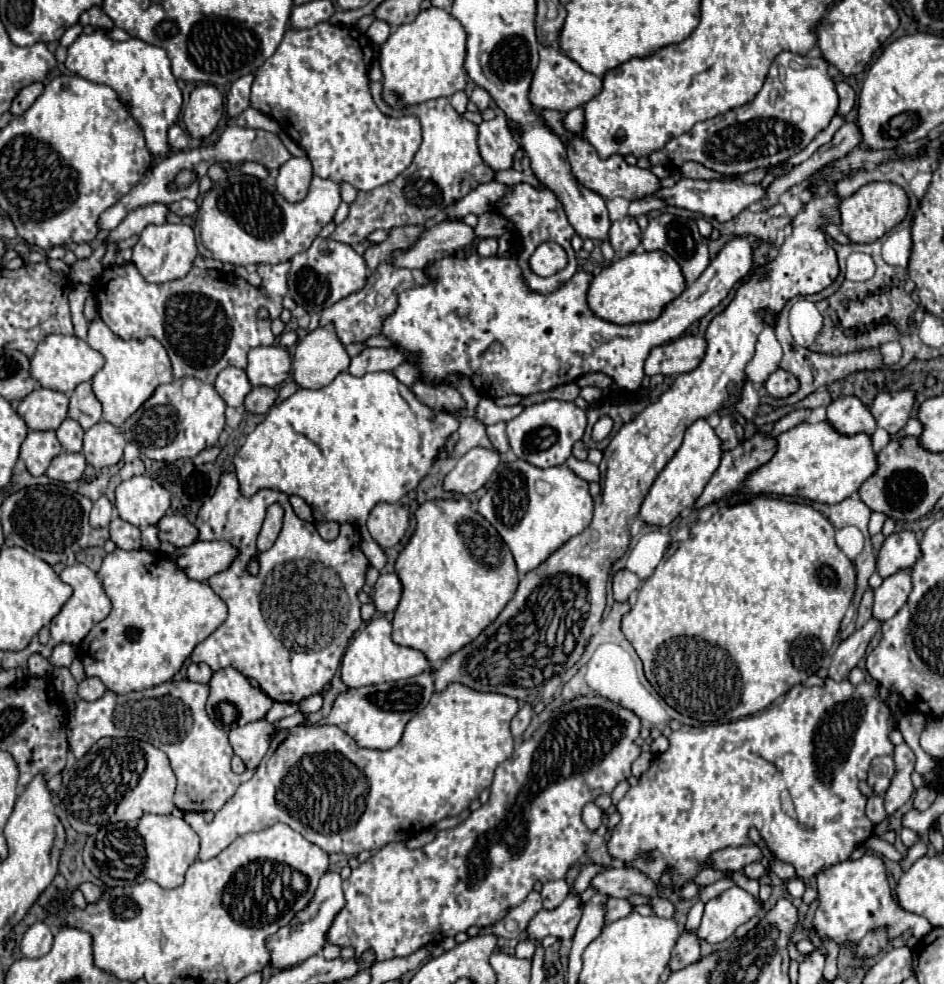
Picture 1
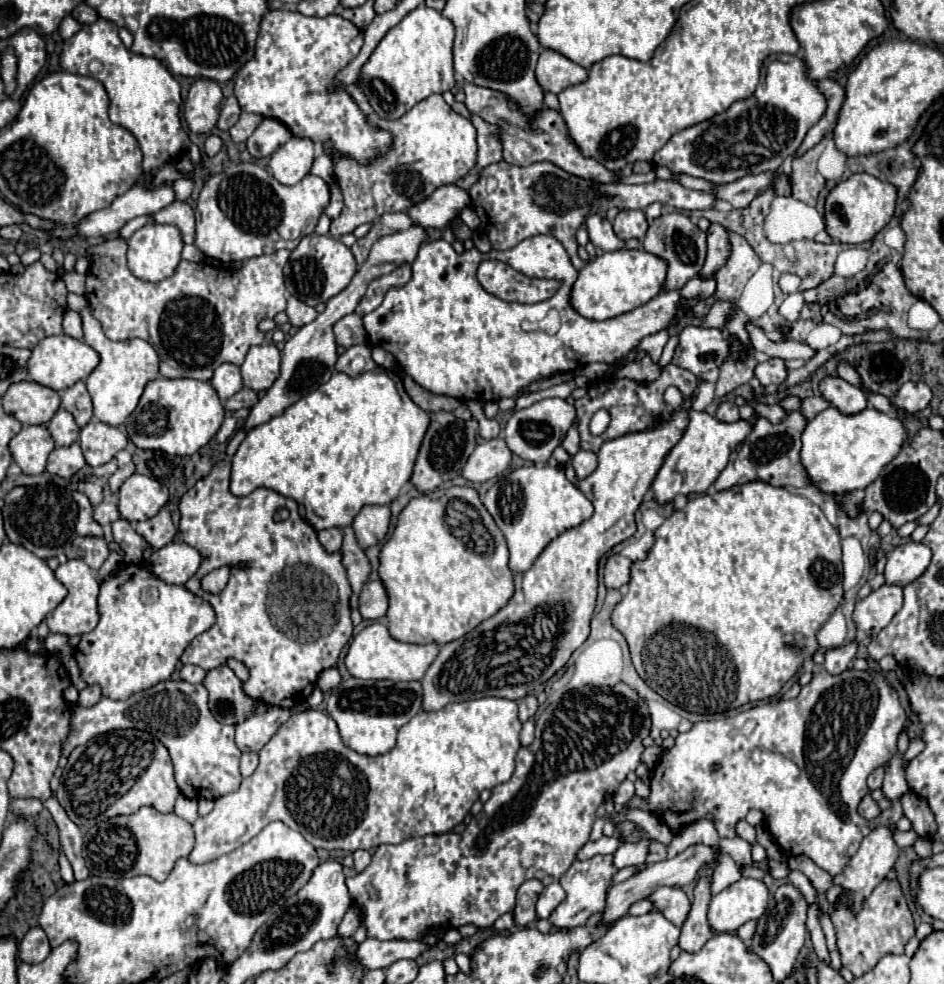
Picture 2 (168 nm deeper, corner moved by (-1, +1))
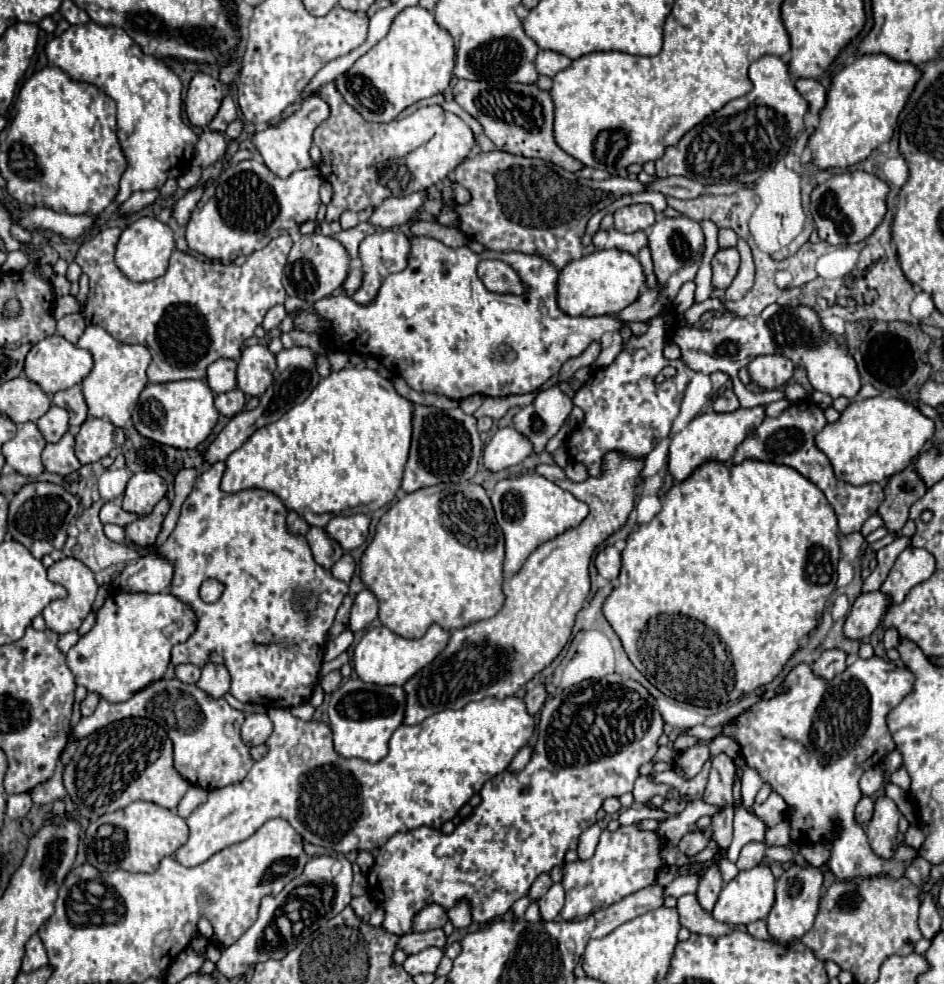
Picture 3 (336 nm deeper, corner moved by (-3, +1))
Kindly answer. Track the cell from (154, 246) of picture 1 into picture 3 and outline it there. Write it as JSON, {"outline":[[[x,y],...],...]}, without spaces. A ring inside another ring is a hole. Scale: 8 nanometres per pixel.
{"outline":[[[142,216],[134,222],[130,222],[116,244],[116,266],[120,268],[120,272],[130,278],[132,282],[148,282],[148,280],[156,280],[158,276],[164,274],[164,270],[168,268],[168,258],[174,250],[174,234],[170,230],[168,224],[160,222],[158,218],[150,218],[150,216]]]}

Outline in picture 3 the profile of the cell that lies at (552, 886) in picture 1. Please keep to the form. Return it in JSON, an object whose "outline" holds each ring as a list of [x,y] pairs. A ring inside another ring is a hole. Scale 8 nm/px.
{"outline":[[[554,884],[544,894],[544,898],[538,900],[538,906],[540,906],[540,916],[544,920],[554,920],[560,914],[562,906],[564,906],[564,888],[562,888],[562,884]]]}

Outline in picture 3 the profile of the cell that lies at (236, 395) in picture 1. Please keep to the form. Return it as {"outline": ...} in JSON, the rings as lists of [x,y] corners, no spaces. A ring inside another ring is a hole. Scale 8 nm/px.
{"outline":[[[220,358],[208,366],[208,386],[214,394],[230,392],[236,388],[236,360]]]}

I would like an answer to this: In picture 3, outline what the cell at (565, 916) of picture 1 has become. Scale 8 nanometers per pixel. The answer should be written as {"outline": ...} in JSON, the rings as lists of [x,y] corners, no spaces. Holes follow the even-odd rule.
{"outline":[[[638,822],[630,826],[620,826],[616,832],[602,830],[596,852],[586,862],[572,862],[564,866],[562,886],[566,890],[566,904],[562,908],[564,920],[586,920],[596,908],[610,906],[622,898],[650,886],[656,874],[664,866],[660,856],[664,848],[662,838],[656,832],[640,830]]]}

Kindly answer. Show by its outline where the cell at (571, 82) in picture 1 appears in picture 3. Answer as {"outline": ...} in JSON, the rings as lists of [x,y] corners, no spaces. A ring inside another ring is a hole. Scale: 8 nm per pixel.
{"outline":[[[540,50],[535,59],[535,67],[538,74],[546,74],[546,76],[554,77],[556,72],[564,70],[572,64],[570,58],[549,50]]]}

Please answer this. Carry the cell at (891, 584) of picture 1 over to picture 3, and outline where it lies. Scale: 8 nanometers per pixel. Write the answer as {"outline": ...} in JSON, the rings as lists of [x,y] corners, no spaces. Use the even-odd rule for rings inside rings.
{"outline":[[[880,590],[870,594],[860,594],[852,604],[850,614],[846,616],[842,628],[844,636],[850,640],[862,640],[870,636],[880,624],[886,608],[888,608],[888,596],[884,596]]]}

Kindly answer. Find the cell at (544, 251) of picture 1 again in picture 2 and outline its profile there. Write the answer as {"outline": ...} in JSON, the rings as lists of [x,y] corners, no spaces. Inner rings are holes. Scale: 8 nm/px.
{"outline":[[[550,236],[526,238],[526,242],[520,242],[514,250],[490,250],[488,254],[476,248],[456,254],[448,242],[434,240],[422,244],[412,264],[410,282],[402,288],[388,290],[384,302],[364,316],[364,328],[370,344],[394,354],[404,372],[422,388],[458,400],[488,402],[516,396],[524,386],[558,372],[576,372],[580,366],[592,362],[614,362],[636,348],[642,338],[676,324],[682,300],[706,300],[716,294],[716,278],[694,276],[680,290],[664,290],[632,314],[596,322],[580,316],[572,308],[570,292],[576,278],[578,272],[564,246]],[[484,260],[508,262],[524,276],[560,280],[560,290],[548,300],[548,308],[560,312],[560,330],[556,334],[540,330],[524,332],[520,328],[524,320],[534,322],[546,316],[546,300],[528,306],[504,302],[486,292],[476,278],[478,266]]]}

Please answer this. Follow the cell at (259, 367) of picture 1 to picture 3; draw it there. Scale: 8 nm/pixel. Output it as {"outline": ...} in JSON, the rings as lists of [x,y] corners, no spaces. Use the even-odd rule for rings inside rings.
{"outline":[[[246,346],[236,368],[238,388],[246,396],[262,396],[272,384],[272,370],[276,370],[276,358],[266,346]]]}

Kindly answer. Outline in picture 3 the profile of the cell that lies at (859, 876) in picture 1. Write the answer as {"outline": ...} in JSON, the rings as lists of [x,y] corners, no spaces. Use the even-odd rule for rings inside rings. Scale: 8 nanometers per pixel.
{"outline":[[[888,796],[876,798],[874,816],[868,824],[866,834],[868,834],[872,850],[876,854],[880,854],[882,858],[890,858],[898,846],[898,842],[896,842],[898,818],[900,818],[900,812],[898,812],[894,800],[890,800]]]}

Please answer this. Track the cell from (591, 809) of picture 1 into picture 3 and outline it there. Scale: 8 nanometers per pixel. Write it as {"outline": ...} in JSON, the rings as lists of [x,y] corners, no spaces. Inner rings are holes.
{"outline":[[[594,824],[594,826],[586,828],[586,830],[580,834],[580,838],[578,838],[578,848],[576,848],[578,860],[588,860],[588,858],[592,858],[594,850],[596,850],[596,842],[598,842],[598,838],[600,838],[600,832],[602,832],[600,826]]]}

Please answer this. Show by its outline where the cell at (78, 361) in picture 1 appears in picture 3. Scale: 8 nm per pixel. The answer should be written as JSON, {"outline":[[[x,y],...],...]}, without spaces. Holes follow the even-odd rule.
{"outline":[[[58,334],[46,336],[40,342],[32,344],[28,356],[26,356],[26,364],[24,364],[24,374],[28,376],[28,380],[32,380],[34,384],[38,384],[46,394],[56,394],[60,390],[66,390],[70,386],[80,384],[92,370],[92,354],[88,350],[82,350],[74,344],[70,344],[68,340],[64,340]]]}

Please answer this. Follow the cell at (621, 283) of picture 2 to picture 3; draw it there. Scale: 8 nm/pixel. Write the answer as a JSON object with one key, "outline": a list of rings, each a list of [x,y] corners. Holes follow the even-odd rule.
{"outline":[[[614,248],[596,250],[580,260],[568,262],[558,272],[558,306],[568,316],[614,316],[638,298],[638,290],[644,286],[644,280],[644,272],[636,256]]]}

